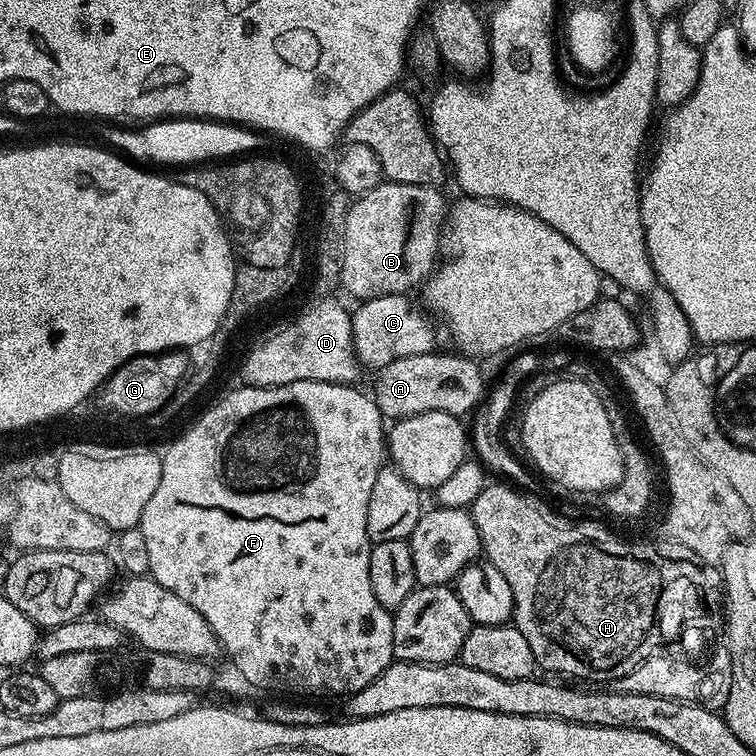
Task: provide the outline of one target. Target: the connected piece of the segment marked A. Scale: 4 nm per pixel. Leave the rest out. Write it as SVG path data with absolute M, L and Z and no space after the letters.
M437 350L398 358L375 373L374 399L381 416L392 422L423 412L445 412L464 418L485 399L486 385L476 365L479 363L463 354L443 356L442 352Z

